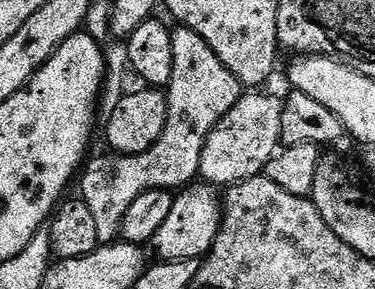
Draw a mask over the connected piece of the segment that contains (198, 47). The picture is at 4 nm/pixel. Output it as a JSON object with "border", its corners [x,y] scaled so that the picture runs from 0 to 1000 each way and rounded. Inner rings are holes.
{"border":[[[472,93],[459,104],[459,121],[461,228],[445,298],[451,394],[435,467],[424,467],[413,509],[365,543],[301,536],[261,557],[240,554],[213,602],[211,682],[243,716],[269,848],[299,848],[315,830],[328,744],[339,744],[339,716],[349,716],[371,675],[416,654],[480,661],[528,609],[544,498],[648,325],[643,280],[595,232],[584,190],[573,190],[520,107]]]}

